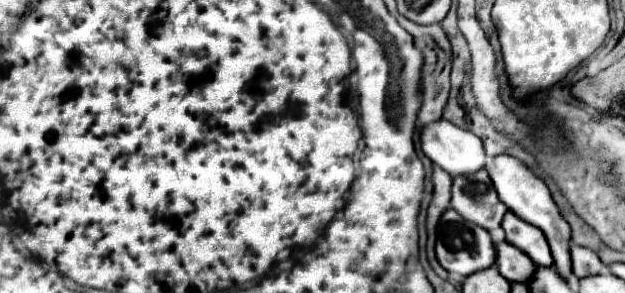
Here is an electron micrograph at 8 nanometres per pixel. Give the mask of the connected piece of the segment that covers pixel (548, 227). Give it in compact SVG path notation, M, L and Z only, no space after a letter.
M497 155L491 159L491 163L487 161L485 165L493 185L495 185L495 191L499 195L499 199L521 219L525 219L527 223L539 227L547 241L549 241L549 247L551 247L551 253L553 253L553 259L555 259L555 269L561 277L569 277L571 275L571 257L569 257L569 241L571 241L571 231L569 231L569 225L567 221L561 217L553 197L551 197L551 191L547 189L547 185L543 183L541 177L537 177L525 163L521 163L517 157L509 157L509 155Z

